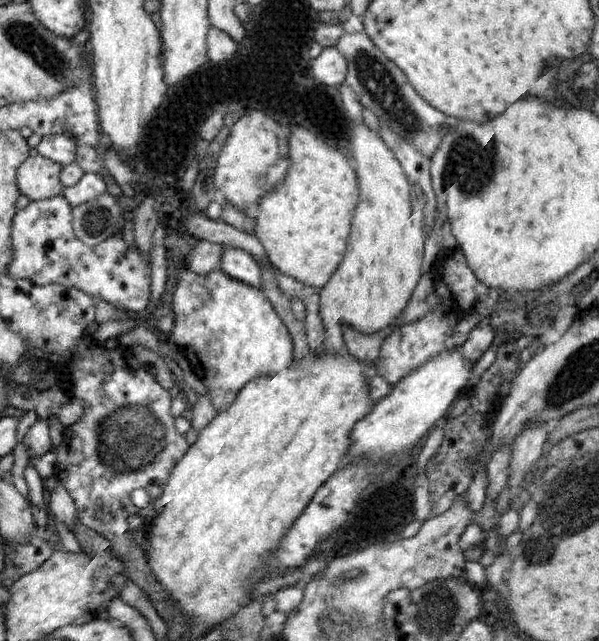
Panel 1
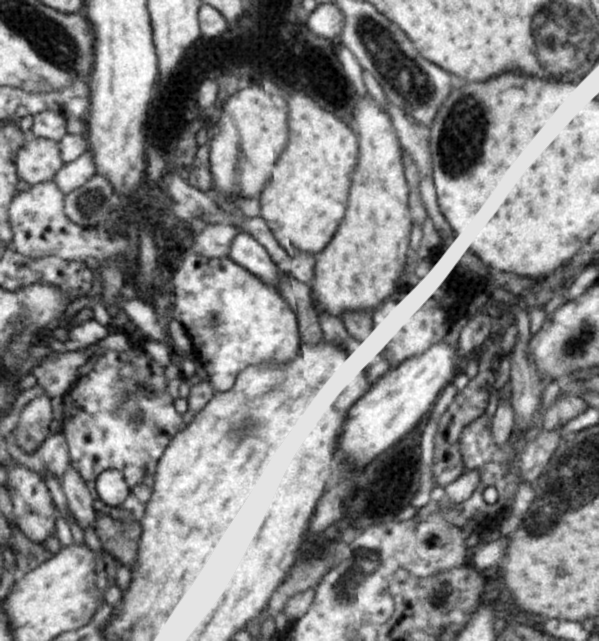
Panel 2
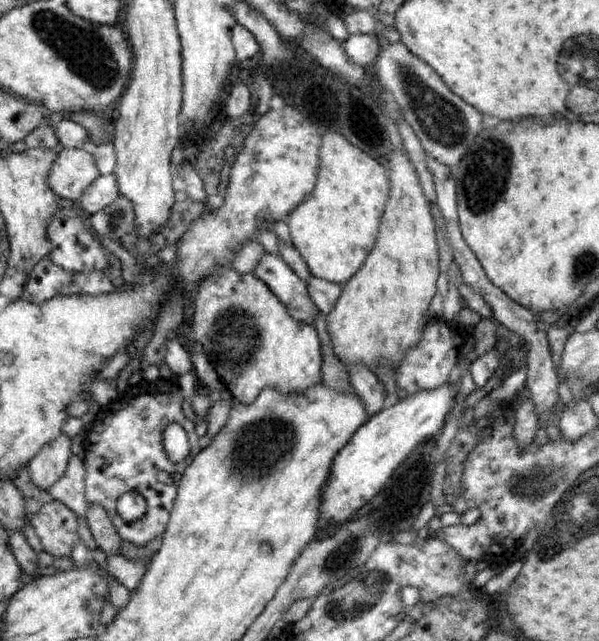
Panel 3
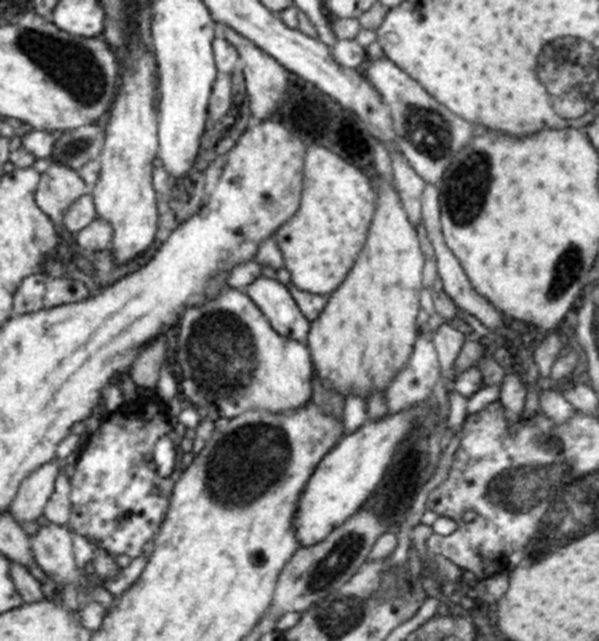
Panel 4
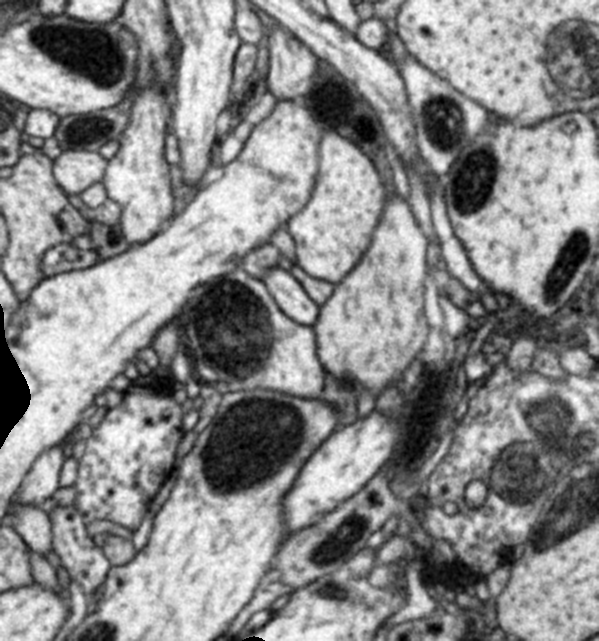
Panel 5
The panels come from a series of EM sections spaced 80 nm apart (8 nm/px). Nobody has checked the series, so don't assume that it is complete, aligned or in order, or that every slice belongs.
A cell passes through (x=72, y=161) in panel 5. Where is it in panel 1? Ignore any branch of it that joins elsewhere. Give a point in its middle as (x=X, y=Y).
(x=39, y=179)

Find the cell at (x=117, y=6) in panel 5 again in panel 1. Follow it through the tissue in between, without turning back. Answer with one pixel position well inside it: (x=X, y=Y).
(x=59, y=10)

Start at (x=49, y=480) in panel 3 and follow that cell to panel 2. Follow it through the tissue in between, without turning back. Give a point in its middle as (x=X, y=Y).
(x=34, y=426)

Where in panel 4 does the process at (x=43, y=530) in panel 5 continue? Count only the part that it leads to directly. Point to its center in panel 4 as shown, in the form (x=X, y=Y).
(x=7, y=535)

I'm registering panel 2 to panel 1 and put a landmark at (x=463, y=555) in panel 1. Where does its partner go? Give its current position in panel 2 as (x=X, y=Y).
(x=466, y=534)

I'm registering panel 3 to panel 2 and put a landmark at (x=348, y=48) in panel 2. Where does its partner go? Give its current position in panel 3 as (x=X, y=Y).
(x=375, y=81)

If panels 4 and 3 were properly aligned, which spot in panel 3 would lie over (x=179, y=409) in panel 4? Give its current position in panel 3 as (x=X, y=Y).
(x=193, y=396)

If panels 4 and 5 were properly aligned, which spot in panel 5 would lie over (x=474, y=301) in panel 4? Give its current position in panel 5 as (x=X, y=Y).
(x=480, y=281)

